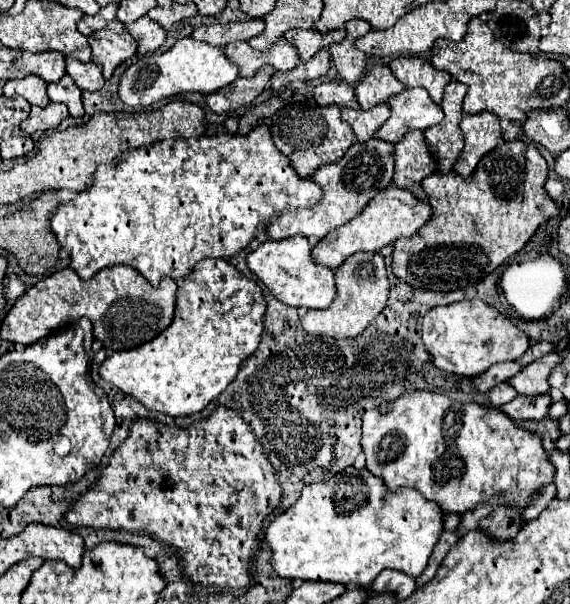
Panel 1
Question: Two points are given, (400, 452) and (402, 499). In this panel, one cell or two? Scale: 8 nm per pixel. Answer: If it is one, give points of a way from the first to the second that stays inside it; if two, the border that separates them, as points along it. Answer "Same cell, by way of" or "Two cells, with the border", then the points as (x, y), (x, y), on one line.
Two cells, with the border (366, 467), (371, 471), (371, 474), (380, 476), (390, 491), (397, 491), (400, 487), (415, 488), (427, 500), (437, 503), (438, 507), (441, 508)

